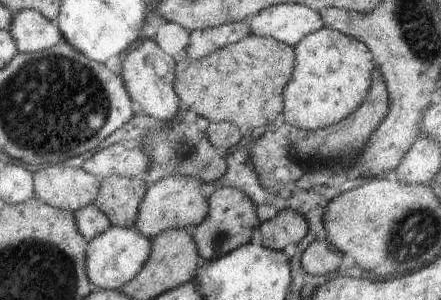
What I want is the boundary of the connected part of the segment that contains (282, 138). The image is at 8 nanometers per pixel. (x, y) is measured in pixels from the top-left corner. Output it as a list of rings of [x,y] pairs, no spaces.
[[[377,69],[371,71],[370,79],[366,99],[337,124],[305,131],[283,123],[278,129],[267,130],[247,149],[259,185],[267,193],[278,195],[281,191],[309,191],[314,187],[328,187],[327,181],[333,175],[352,176],[351,167],[359,159],[361,149],[365,147],[367,139],[371,139],[375,127],[383,123],[389,107],[387,89]]]

